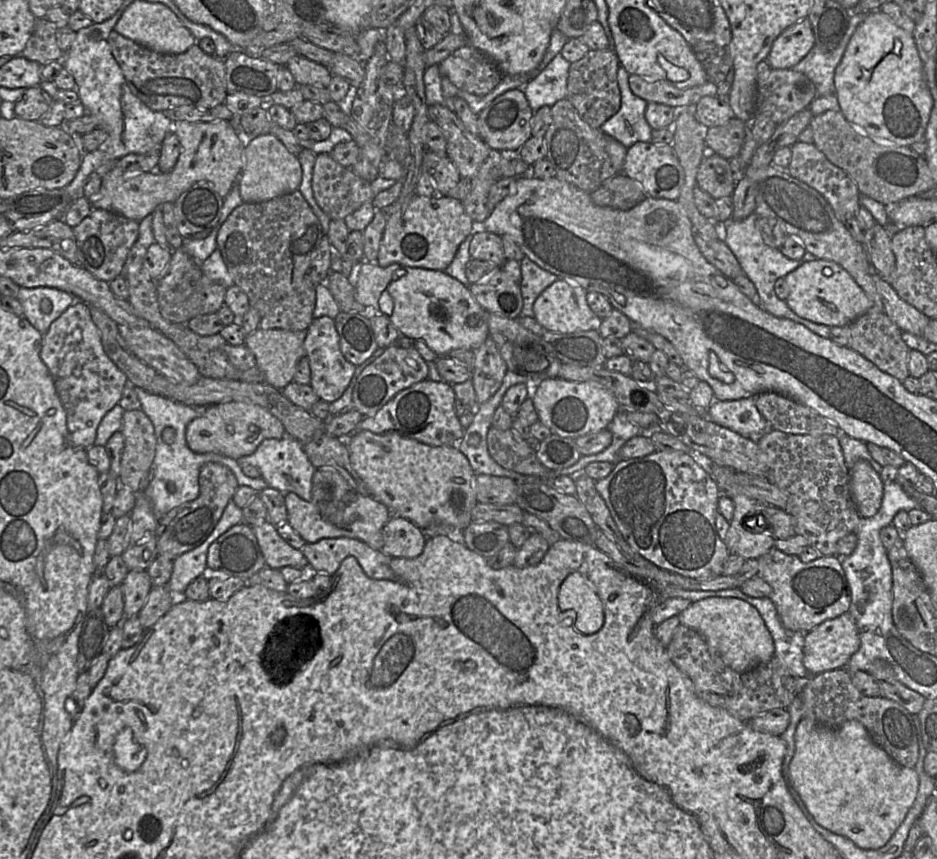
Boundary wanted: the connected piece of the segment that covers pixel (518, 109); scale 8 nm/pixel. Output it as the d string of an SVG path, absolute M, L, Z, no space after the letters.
M509 89L478 114L479 136L499 151L519 150L532 136L532 116L523 89Z

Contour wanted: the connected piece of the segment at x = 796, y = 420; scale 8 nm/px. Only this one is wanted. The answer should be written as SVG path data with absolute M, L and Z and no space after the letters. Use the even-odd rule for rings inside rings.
M767 391L757 394L755 404L768 426L788 434L837 435L840 428L814 409L782 394Z

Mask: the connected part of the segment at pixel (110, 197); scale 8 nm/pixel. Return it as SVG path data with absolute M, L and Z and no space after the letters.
M231 121L173 123L181 151L174 168L168 173L158 171L128 171L112 168L101 176L101 187L90 199L92 208L120 214L137 222L144 219L162 203L175 203L178 197L191 185L205 181L214 185L225 198L243 170L245 139Z

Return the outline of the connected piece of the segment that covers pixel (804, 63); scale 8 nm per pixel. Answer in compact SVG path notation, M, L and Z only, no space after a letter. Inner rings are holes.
M850 12L848 28L838 47L831 52L822 52L814 46L810 52L792 70L805 74L816 87L816 96L835 94L834 74L841 62L847 45L859 24L868 13Z

